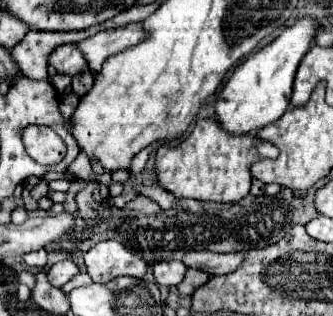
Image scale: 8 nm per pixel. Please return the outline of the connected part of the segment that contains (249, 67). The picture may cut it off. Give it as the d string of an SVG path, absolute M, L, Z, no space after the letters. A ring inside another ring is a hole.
M299 19L293 27L287 27L273 43L247 57L233 71L215 103L215 119L223 125L223 129L227 129L227 133L255 133L255 129L275 123L287 111L297 65L301 63L303 55L311 49L315 33L317 25L313 19Z

